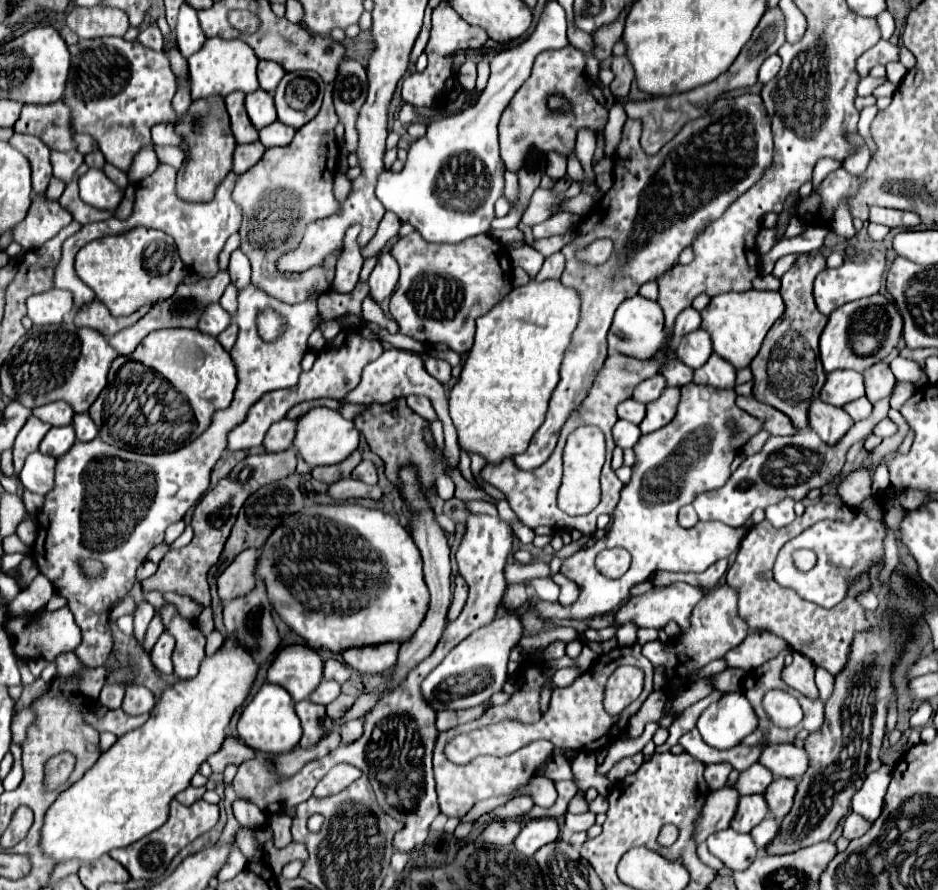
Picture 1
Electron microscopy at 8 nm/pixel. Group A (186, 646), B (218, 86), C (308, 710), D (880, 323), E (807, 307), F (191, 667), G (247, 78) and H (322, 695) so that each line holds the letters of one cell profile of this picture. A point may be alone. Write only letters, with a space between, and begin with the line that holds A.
A F
B G
C
D
E
H

